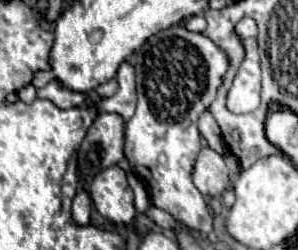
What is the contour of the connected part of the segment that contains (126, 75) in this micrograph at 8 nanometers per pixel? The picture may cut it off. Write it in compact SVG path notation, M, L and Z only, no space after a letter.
M124 61L118 67L116 73L116 81L118 81L118 89L112 97L102 99L100 109L106 113L118 113L124 117L124 121L128 121L134 115L136 109L136 83L134 83L134 67Z

